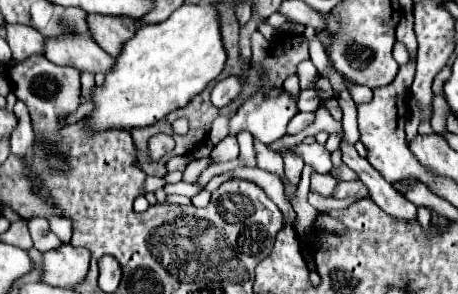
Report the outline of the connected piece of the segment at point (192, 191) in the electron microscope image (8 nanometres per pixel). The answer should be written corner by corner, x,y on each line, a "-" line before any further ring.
184,181
174,183
174,185
166,185
166,187
164,187
166,193
180,193
180,195
186,195
186,197
194,197
194,195
200,193
202,189
204,189
204,187
198,185
198,183
190,185
190,183
184,183

